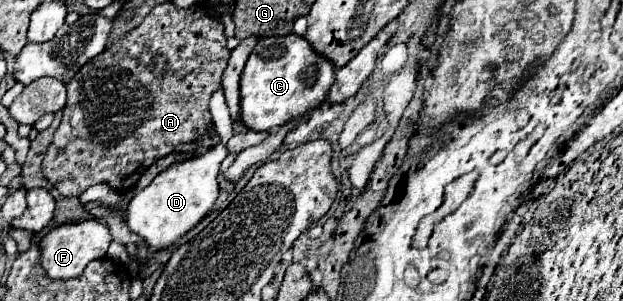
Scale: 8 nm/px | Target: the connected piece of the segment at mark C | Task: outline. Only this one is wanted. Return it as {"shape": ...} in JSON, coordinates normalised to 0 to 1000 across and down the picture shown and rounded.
{"shape":[[[475,113],[417,126],[385,252],[385,399],[408,439],[430,439],[514,352],[533,279],[533,206],[504,179],[504,159],[491,126]]]}

